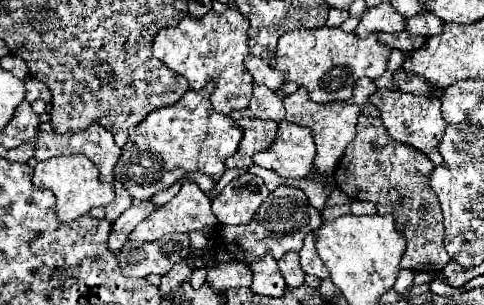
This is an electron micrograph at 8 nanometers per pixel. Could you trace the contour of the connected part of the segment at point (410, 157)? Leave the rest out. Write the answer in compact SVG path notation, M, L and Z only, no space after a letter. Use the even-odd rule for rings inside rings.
M360 114L358 134L348 144L346 154L338 162L334 182L350 198L374 202L380 216L390 214L394 218L398 232L402 232L408 242L400 260L402 268L436 274L450 262L450 256L444 250L442 210L436 194L428 184L432 170L434 164L420 150L390 138L380 118Z

